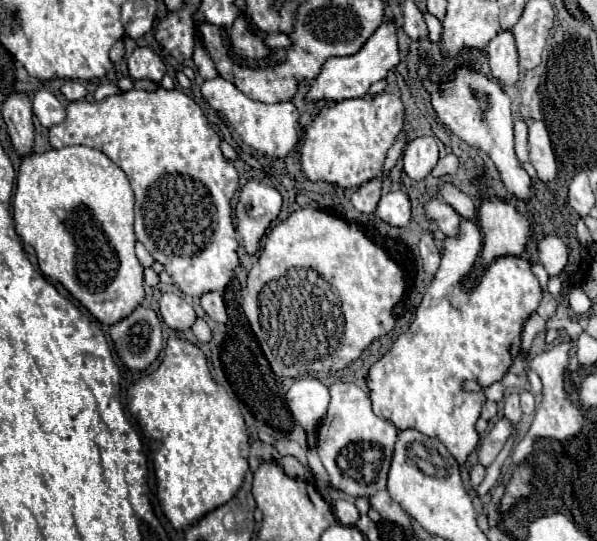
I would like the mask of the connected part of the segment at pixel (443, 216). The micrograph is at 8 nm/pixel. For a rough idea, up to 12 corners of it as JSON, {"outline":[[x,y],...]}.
{"outline":[[431,198],[423,206],[425,218],[455,236],[461,216],[443,200]]}

